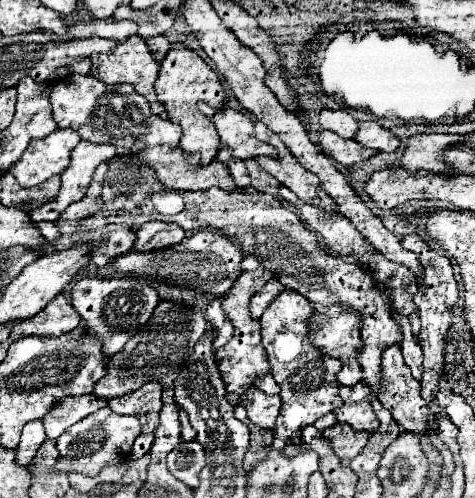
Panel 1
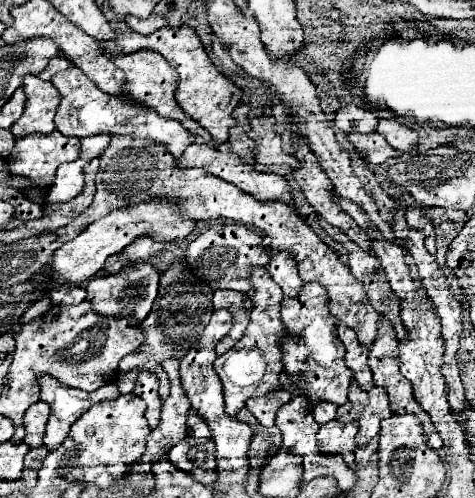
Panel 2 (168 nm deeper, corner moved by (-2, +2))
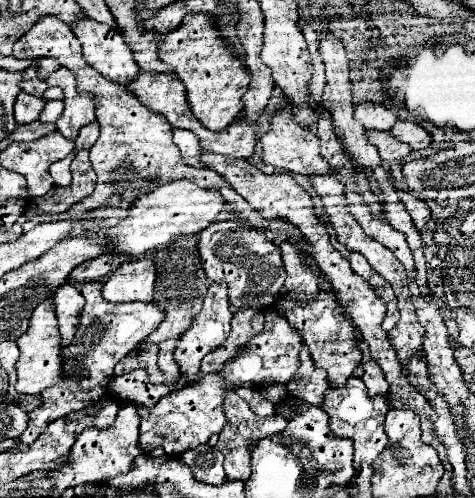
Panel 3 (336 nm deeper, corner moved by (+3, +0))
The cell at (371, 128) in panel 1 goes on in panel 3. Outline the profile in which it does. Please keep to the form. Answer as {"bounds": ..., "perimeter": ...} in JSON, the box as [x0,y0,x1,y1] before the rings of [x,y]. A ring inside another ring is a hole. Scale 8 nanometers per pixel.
{"bounds":[389,120,431,150],"perimeter":[[[399,120],[389,132],[395,140],[409,144],[413,150],[423,150],[431,144],[431,134],[413,120],[403,120],[403,122]]]}

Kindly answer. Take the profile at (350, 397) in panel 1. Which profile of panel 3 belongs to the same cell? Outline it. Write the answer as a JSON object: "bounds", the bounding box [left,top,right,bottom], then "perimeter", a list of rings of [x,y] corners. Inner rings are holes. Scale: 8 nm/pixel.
{"bounds":[325,378,389,478],"perimeter":[[[349,378],[347,384],[345,384],[345,388],[329,388],[327,394],[325,394],[325,412],[327,412],[329,418],[331,418],[331,420],[329,420],[331,432],[333,432],[335,436],[353,438],[353,440],[355,440],[353,441],[353,465],[356,470],[356,474],[353,477],[355,478],[357,478],[357,472],[360,470],[361,463],[374,462],[373,460],[375,460],[375,458],[385,450],[385,446],[387,446],[387,436],[385,436],[385,432],[383,432],[383,418],[385,418],[387,410],[389,410],[389,406],[387,406],[385,396],[381,396],[381,394],[369,396],[369,394],[367,394],[367,388],[365,388],[365,384],[363,384],[361,378]]]}

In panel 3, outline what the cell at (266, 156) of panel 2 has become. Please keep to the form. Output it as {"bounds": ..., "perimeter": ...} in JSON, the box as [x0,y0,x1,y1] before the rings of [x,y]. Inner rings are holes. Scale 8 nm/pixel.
{"bounds":[261,98,331,176],"perimeter":[[[287,98],[287,104],[281,106],[271,116],[271,128],[267,134],[261,136],[261,146],[263,146],[263,152],[261,152],[263,164],[271,164],[275,168],[305,174],[305,176],[331,172],[329,164],[325,164],[325,160],[319,156],[319,138],[311,130],[305,130],[295,122],[295,118],[291,114],[291,100],[289,98]]]}

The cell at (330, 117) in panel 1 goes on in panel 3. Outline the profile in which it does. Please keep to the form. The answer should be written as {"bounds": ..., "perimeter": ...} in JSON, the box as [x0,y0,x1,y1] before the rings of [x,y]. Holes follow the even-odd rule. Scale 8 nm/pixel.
{"bounds":[353,102,397,130],"perimeter":[[[373,102],[355,104],[353,118],[361,122],[365,130],[389,130],[397,120],[397,116],[391,110],[387,110],[381,104],[373,104]]]}

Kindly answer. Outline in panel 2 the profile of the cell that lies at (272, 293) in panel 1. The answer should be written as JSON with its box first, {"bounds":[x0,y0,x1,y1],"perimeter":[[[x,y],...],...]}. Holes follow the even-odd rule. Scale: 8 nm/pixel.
{"bounds":[268,252,304,296],"perimeter":[[[290,252],[274,254],[268,264],[268,272],[274,282],[284,290],[284,296],[294,296],[304,286],[304,280],[298,274],[298,264]]]}

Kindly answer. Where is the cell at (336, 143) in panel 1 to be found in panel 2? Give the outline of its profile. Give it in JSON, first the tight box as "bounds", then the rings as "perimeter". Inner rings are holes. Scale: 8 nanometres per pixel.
{"bounds":[348,132,402,166],"perimeter":[[[370,132],[370,134],[348,134],[350,144],[360,150],[360,154],[366,156],[366,160],[370,162],[370,166],[378,166],[384,164],[386,160],[400,156],[402,152],[394,150],[386,138],[382,138],[382,134],[378,132]]]}

